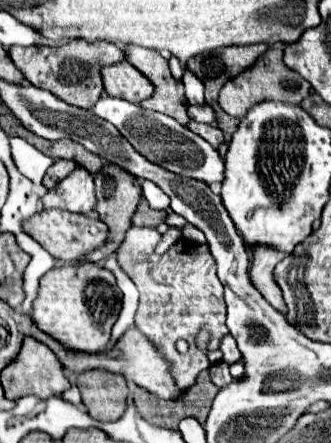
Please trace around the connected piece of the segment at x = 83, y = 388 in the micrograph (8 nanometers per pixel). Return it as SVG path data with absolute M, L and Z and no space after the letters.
M86 370L78 376L78 388L88 414L102 422L112 422L126 408L128 388L120 374L106 370Z

